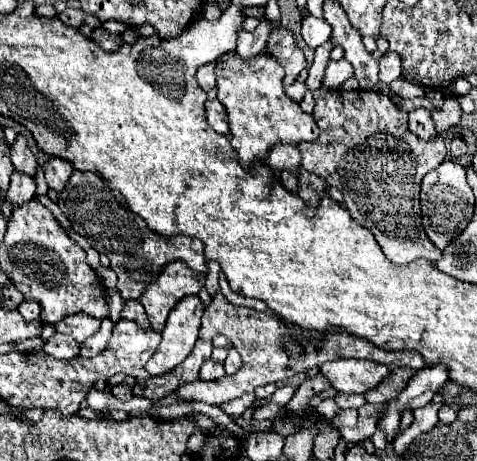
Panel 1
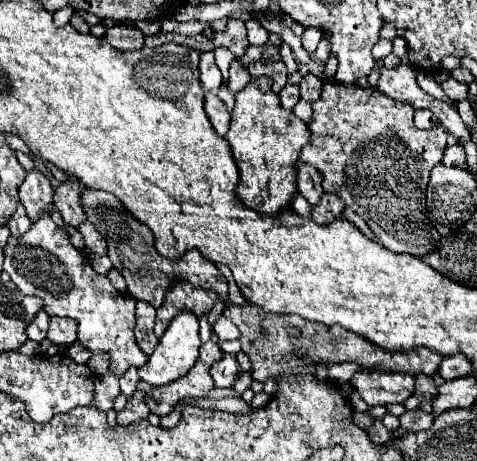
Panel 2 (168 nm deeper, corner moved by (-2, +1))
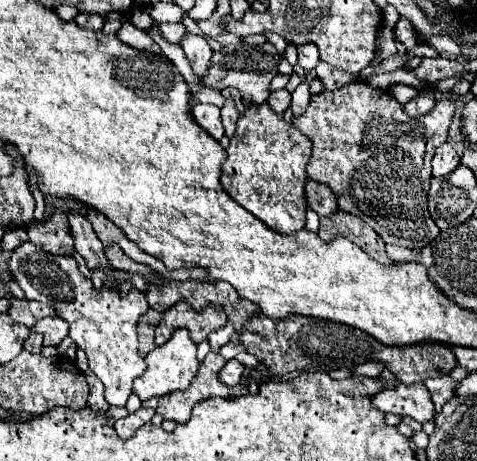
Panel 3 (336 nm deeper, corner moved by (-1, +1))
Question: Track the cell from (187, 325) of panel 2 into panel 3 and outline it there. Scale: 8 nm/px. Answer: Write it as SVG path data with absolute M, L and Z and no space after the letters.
M178 329L172 333L172 337L160 345L158 349L150 351L146 355L146 371L134 379L134 393L144 401L148 397L162 397L172 391L182 391L190 385L190 381L196 375L198 359L196 359L196 343L190 339L188 329Z

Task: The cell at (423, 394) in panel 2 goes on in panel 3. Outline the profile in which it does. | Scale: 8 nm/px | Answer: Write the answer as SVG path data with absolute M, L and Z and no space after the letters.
M443 375L439 378L428 379L425 385L431 395L431 399L436 396L436 413L442 411L444 403L454 395L454 380L448 375Z

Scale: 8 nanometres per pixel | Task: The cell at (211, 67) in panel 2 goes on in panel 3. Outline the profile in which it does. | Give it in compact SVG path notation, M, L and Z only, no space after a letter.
M190 33L180 43L180 47L184 49L184 53L186 53L186 57L188 57L194 73L198 77L206 77L208 71L210 71L210 59L212 59L212 53L214 53L212 47L210 47L210 43L204 37Z

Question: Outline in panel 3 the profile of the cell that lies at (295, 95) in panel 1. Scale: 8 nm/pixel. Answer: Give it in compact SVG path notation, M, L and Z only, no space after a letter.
M280 89L280 91L274 91L268 99L268 105L276 111L276 113L284 113L288 107L290 107L290 91L288 89Z

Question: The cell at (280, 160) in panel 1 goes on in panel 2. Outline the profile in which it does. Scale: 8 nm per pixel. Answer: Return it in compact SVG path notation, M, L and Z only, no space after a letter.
M301 163L301 165L299 165L297 179L299 179L299 183L297 183L299 193L301 193L311 205L317 205L317 203L319 203L319 197L323 195L319 171L315 171L315 169L313 169L311 165L307 165L307 163Z

